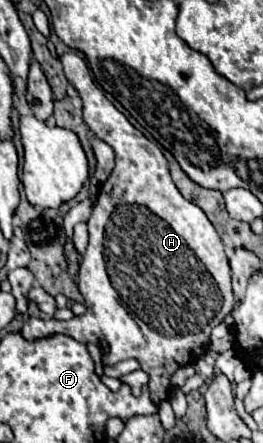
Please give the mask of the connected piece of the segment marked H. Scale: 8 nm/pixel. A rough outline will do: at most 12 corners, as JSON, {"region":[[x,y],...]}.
{"region":[[60,57],[116,165],[88,219],[88,311],[30,317],[136,359],[154,405],[234,307],[224,245],[160,147]]}

